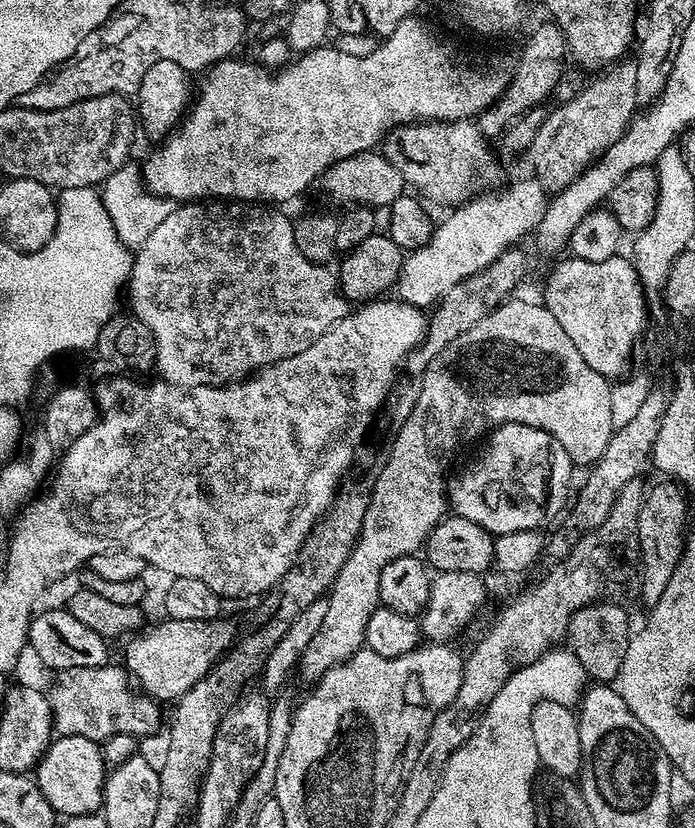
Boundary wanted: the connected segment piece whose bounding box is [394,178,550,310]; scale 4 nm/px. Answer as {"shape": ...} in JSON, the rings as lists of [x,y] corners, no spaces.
{"shape":[[[534,178],[527,179],[516,180],[493,196],[477,195],[467,204],[449,211],[452,213],[433,227],[426,246],[405,255],[395,295],[416,308],[431,309],[461,280],[483,271],[505,251],[519,245],[523,236],[531,237],[538,222],[542,222],[542,214],[546,214],[550,196]]]}

